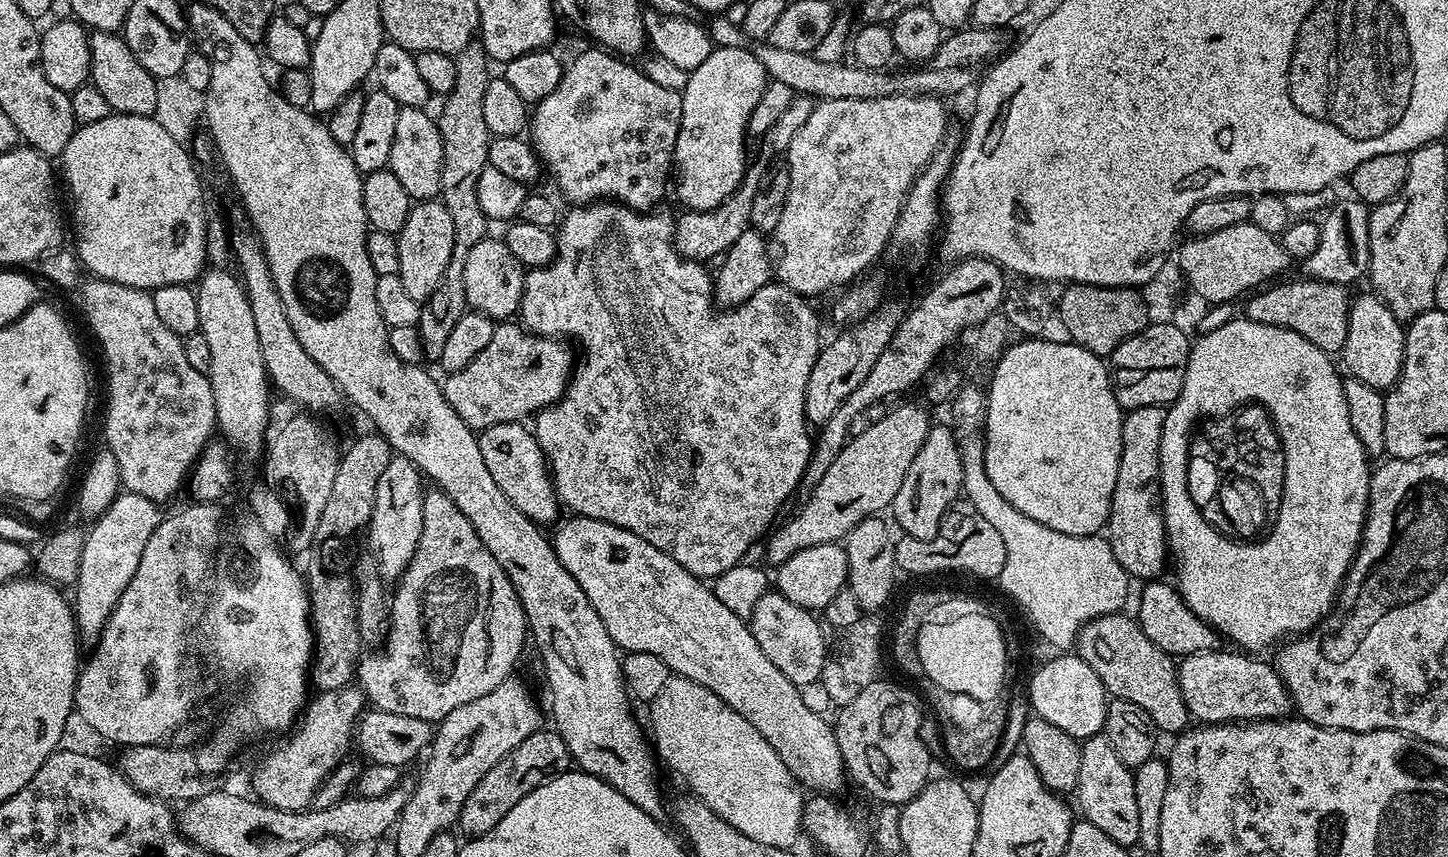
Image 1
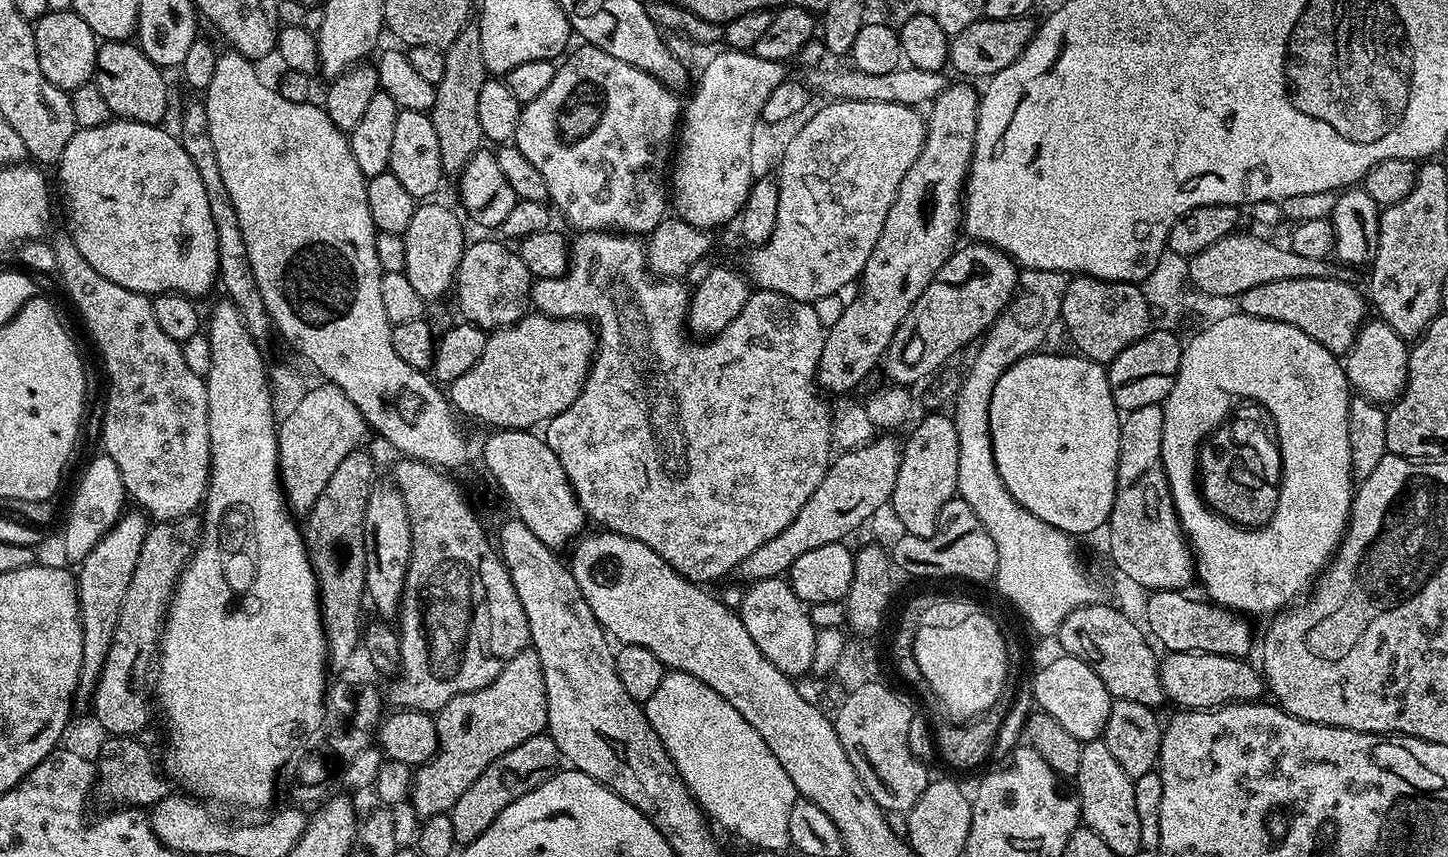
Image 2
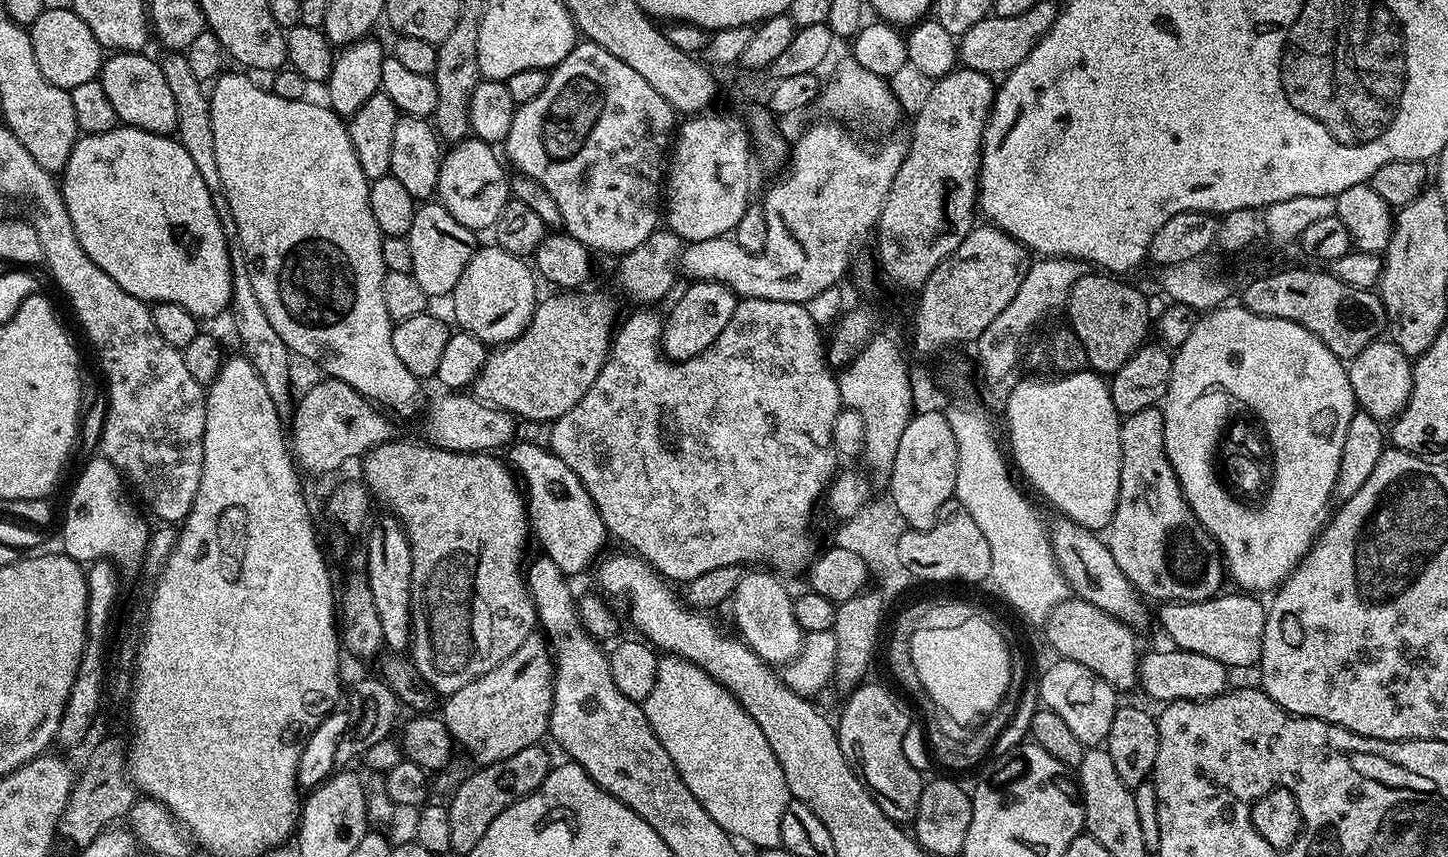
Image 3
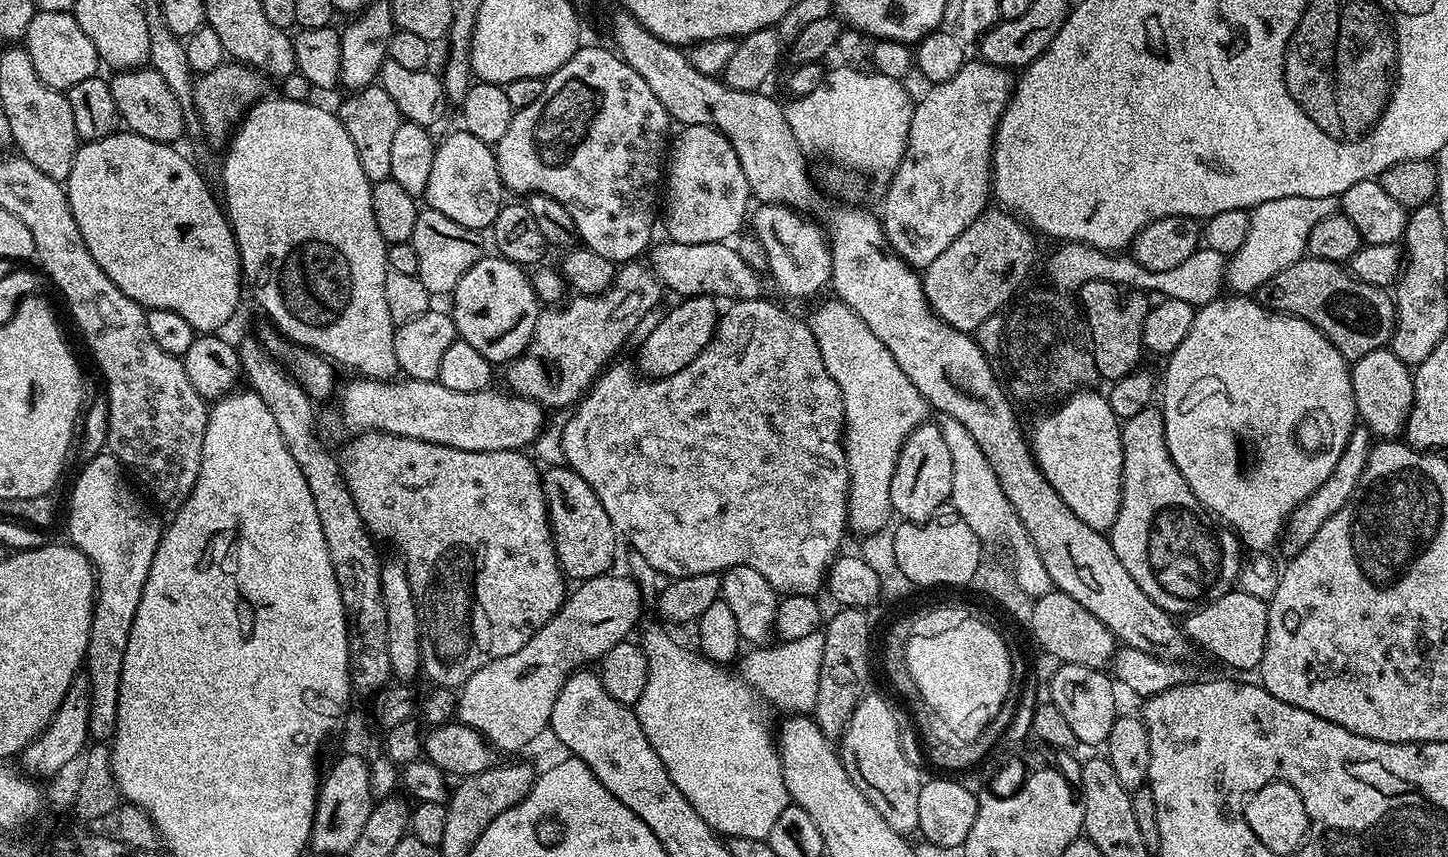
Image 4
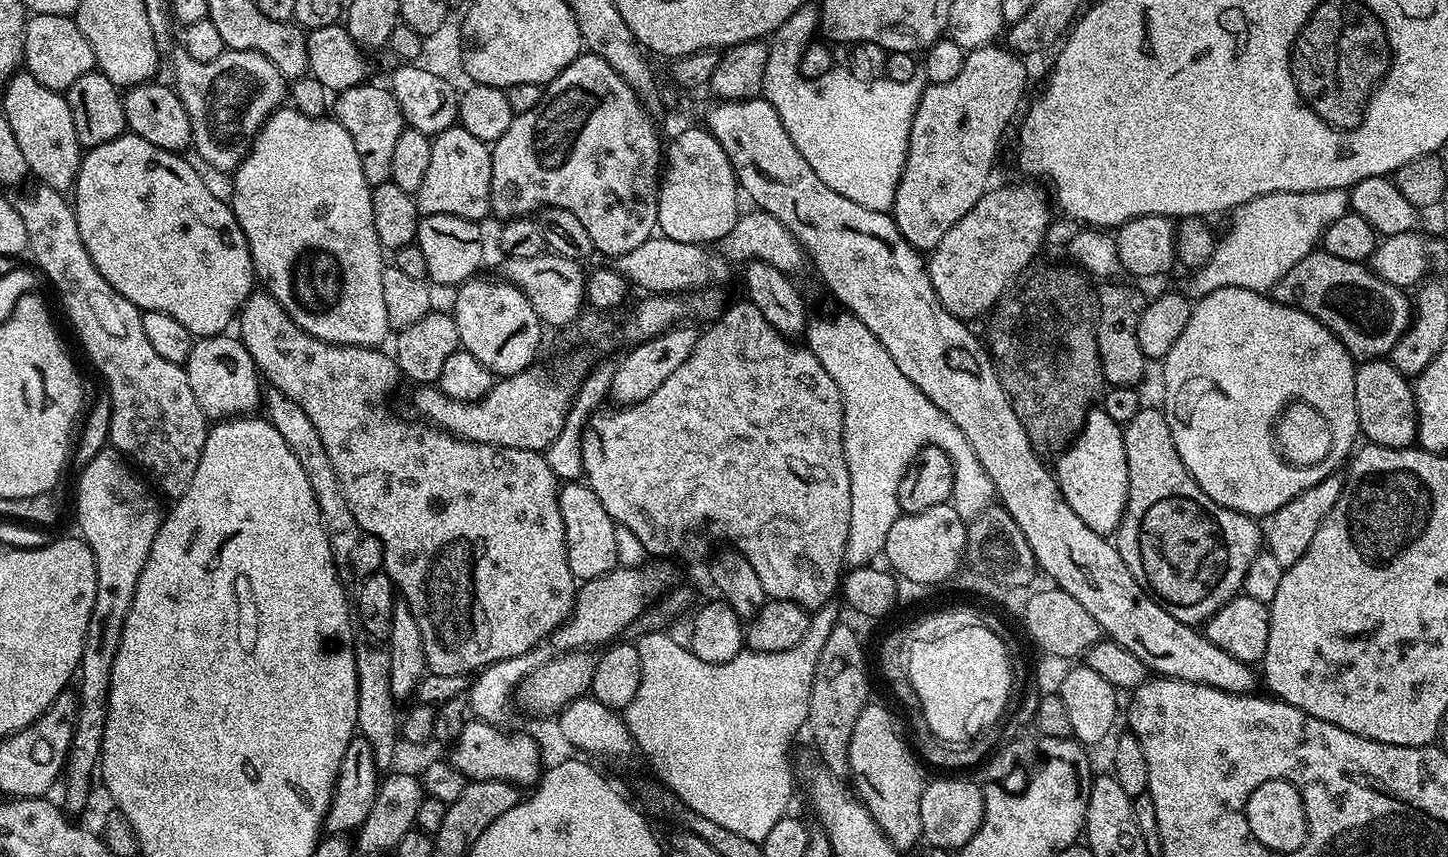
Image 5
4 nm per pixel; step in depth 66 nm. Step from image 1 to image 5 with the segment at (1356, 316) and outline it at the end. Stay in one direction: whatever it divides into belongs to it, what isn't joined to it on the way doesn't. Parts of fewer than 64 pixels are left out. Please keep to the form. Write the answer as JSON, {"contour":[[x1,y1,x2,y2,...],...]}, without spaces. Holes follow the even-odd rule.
{"contour":[[1391,359,1363,361,1356,369,1354,398,1358,406,1358,422,1365,441,1383,448,1411,448,1416,438,1416,394,1409,377,1392,365]]}

